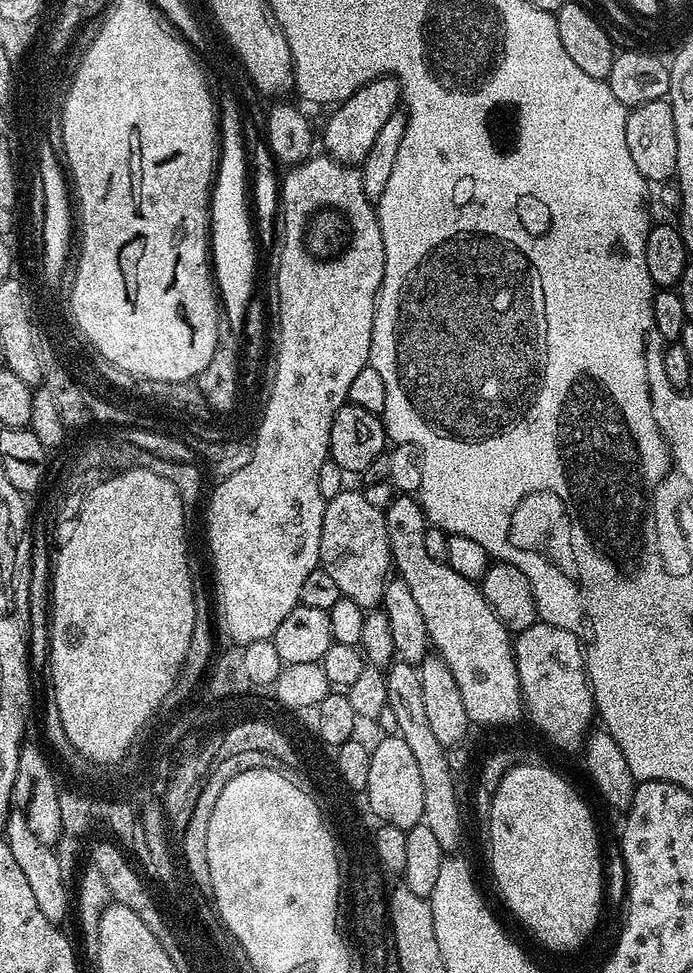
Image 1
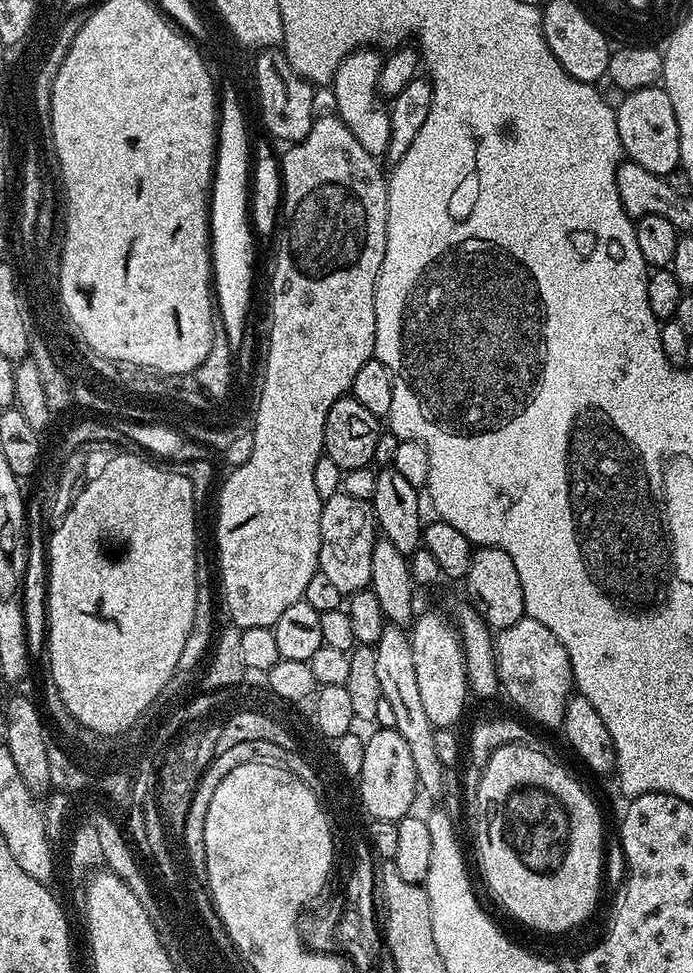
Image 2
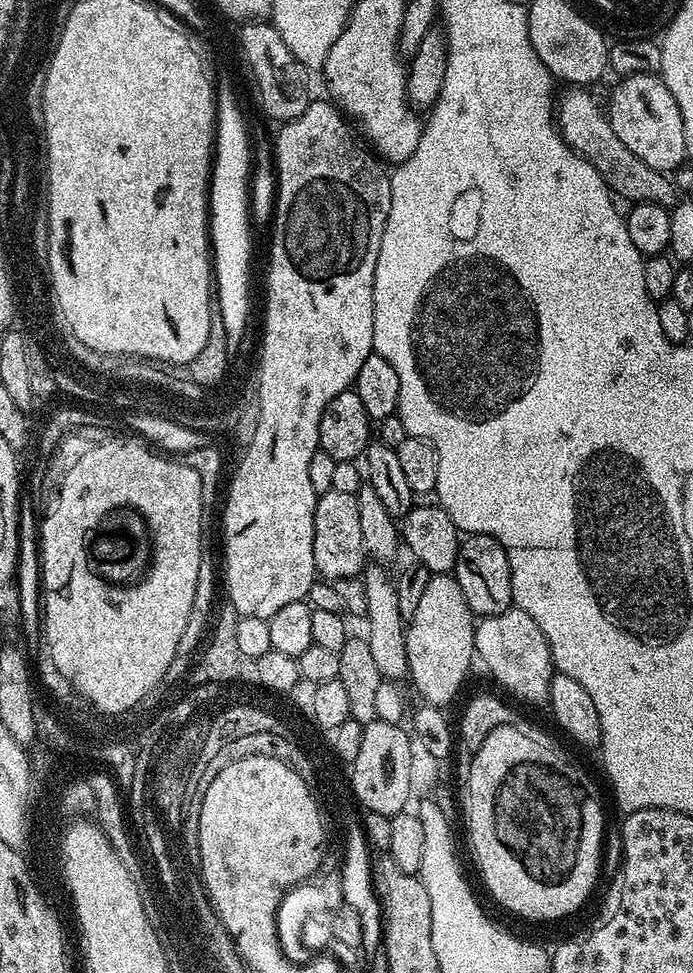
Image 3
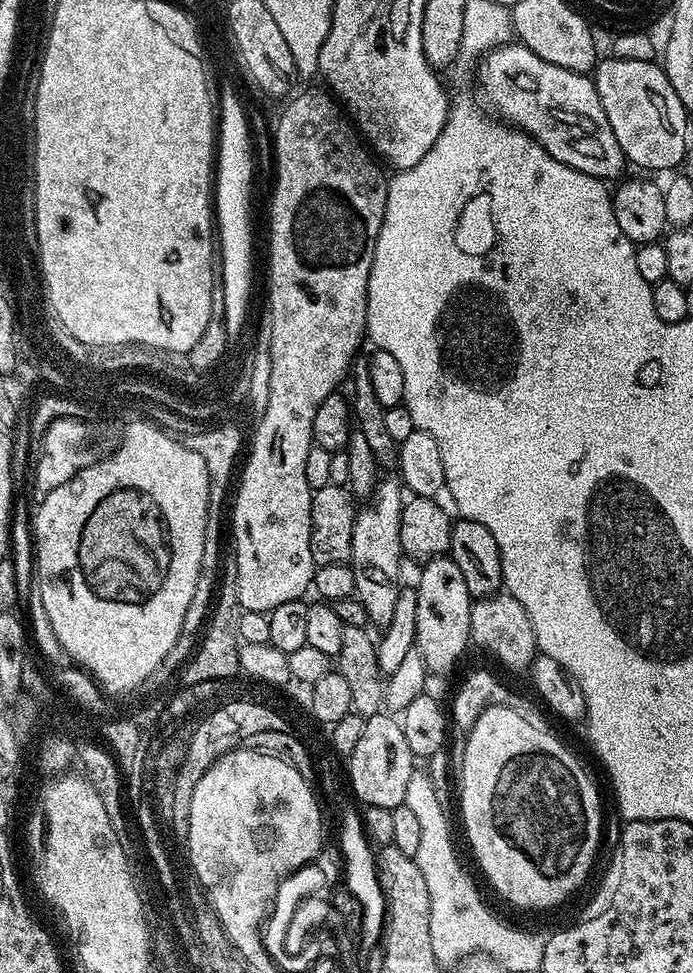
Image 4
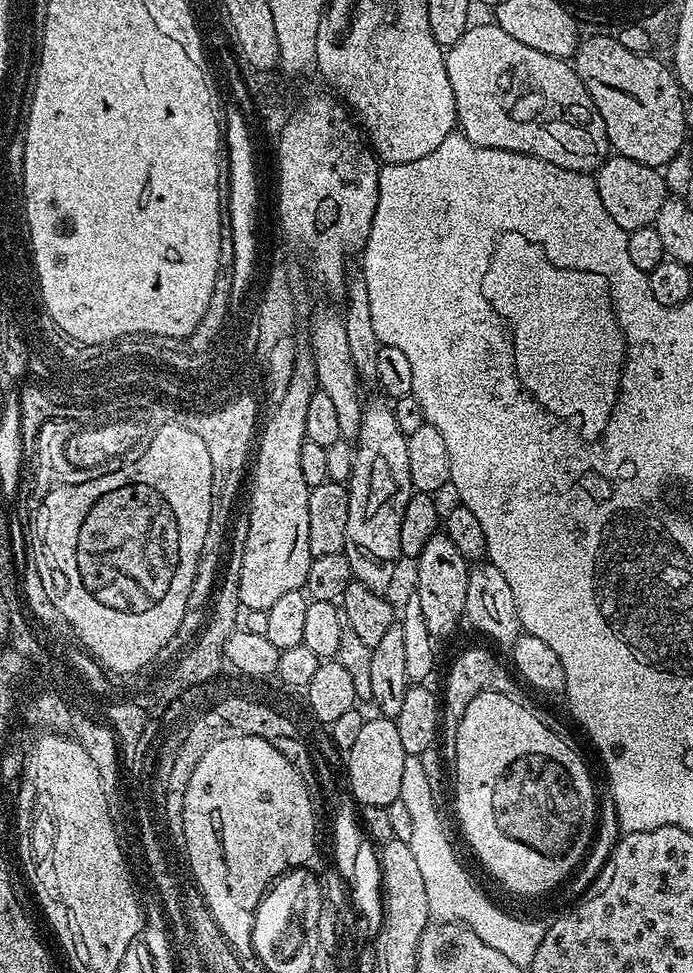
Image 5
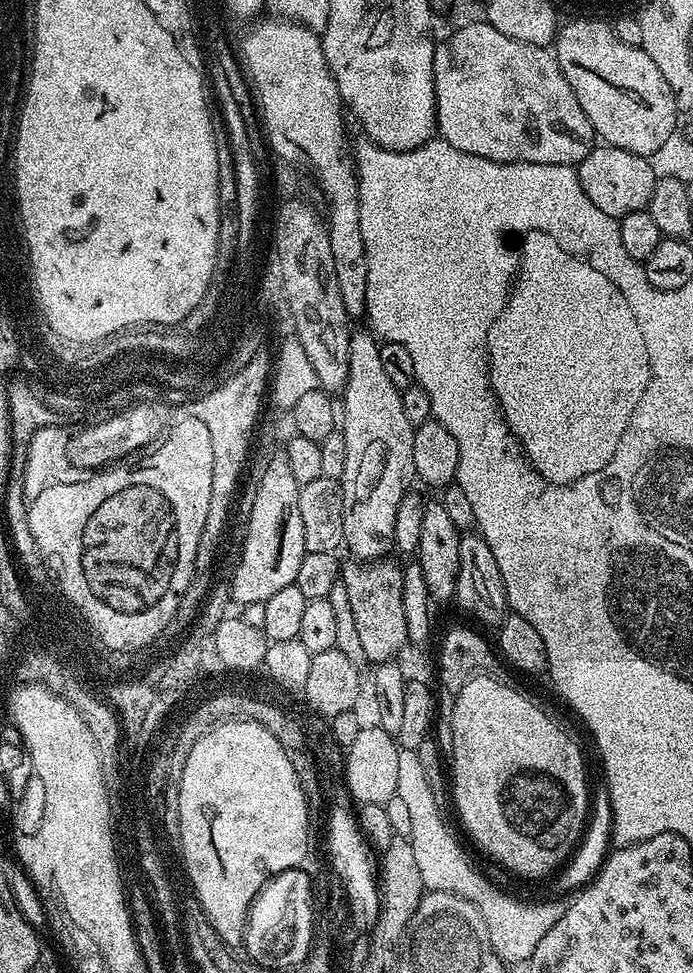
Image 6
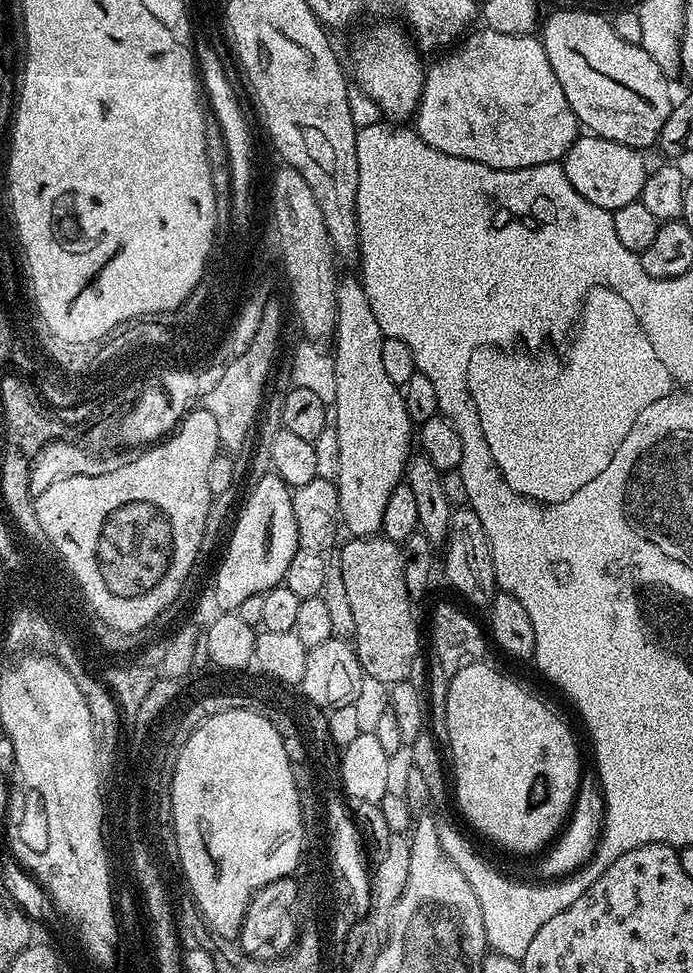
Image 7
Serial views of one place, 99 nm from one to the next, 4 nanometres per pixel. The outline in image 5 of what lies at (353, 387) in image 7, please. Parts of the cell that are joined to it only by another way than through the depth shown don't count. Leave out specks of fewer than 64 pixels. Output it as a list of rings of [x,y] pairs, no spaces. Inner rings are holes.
[[[387,399],[368,400],[364,405],[362,426],[354,441],[354,470],[347,482],[348,509],[346,510],[346,542],[344,557],[350,562],[355,583],[365,584],[370,590],[387,593],[396,576],[396,560],[401,559],[402,514],[406,514],[406,502],[414,491],[410,482],[410,457],[406,454],[408,437],[398,430],[394,422],[394,410]]]

